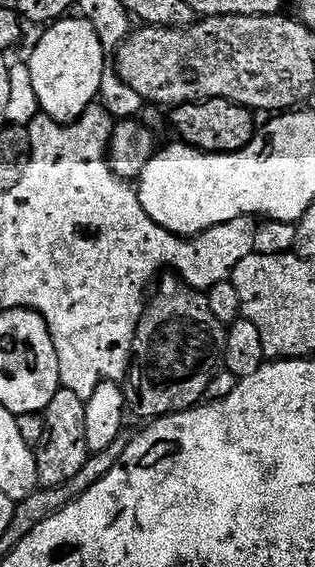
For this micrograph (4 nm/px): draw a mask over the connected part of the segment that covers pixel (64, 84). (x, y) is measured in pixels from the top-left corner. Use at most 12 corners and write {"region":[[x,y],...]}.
{"region":[[82,16],[31,54],[46,117],[74,123],[99,98],[105,51]]}

